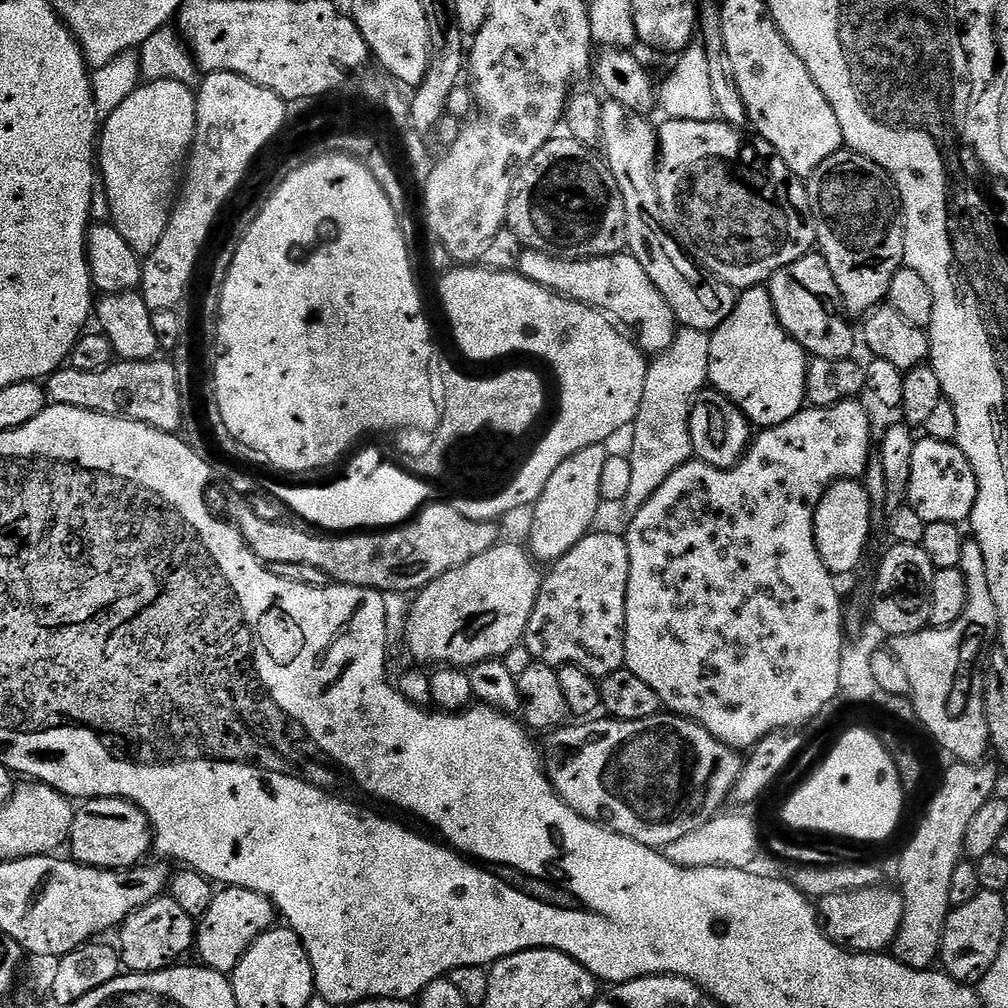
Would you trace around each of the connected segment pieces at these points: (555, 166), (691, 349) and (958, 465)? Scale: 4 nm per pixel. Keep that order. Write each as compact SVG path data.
M553 138L520 167L512 178L508 219L506 226L522 238L525 248L533 248L551 256L560 256L564 260L585 260L599 256L615 256L625 251L628 235L626 234L626 206L610 174L607 164L599 155L596 156L587 144L579 144L571 138Z
M681 327L673 338L672 344L665 352L659 353L649 363L646 374L646 386L642 386L642 406L638 406L636 421L631 425L634 428L633 444L630 447L630 486L626 490L624 499L624 511L635 514L650 498L654 498L654 490L678 470L685 462L693 459L690 436L690 422L692 404L700 392L704 391L708 384L708 371L710 370L710 335L702 330Z
M927 438L917 439L914 446L914 470L910 470L910 490L906 503L914 510L918 510L918 518L922 518L925 524L934 522L950 522L963 525L971 517L974 510L974 502L978 494L978 482L966 454L957 448L955 443L943 444L937 440Z

